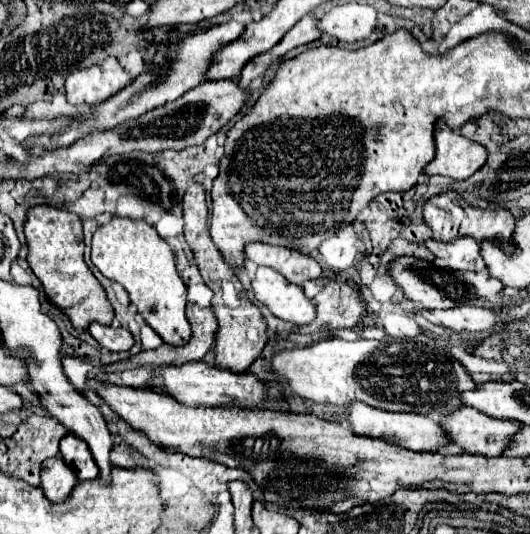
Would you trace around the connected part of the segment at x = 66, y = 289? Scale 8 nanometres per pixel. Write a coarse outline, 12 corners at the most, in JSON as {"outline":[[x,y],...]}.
{"outline":[[28,210],[28,264],[74,328],[112,324],[82,220]]}

